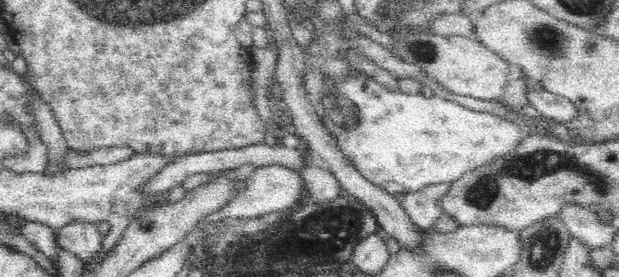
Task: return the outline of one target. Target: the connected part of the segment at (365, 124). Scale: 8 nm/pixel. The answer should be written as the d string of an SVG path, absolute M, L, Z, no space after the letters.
M307 67L304 72L306 72L304 88L308 102L314 106L322 122L336 138L340 151L368 182L392 196L421 191L431 184L446 185L459 181L469 171L504 158L508 152L515 151L522 139L535 132L528 127L520 127L505 117L470 110L458 102L436 95L428 98L422 94L406 94L398 90L391 92L362 72L342 83L334 83L331 79L327 79L319 69Z

